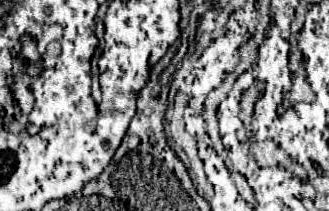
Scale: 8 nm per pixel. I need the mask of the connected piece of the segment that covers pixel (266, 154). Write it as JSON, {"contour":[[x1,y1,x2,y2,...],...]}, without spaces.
{"contour":[[275,141,251,143,250,156,256,160,260,167,266,168,281,165,292,171,301,180,305,180,306,178,304,177,308,177,306,170,280,149]]}

